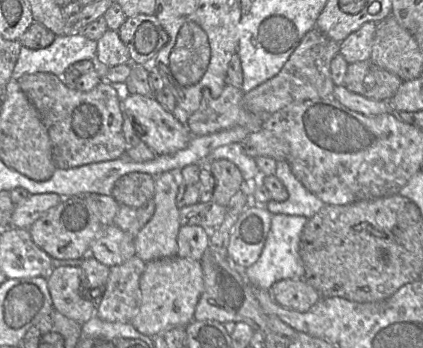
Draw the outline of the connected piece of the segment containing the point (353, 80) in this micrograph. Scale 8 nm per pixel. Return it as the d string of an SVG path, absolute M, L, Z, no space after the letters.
M369 59L349 64L343 85L349 91L366 98L377 101L389 101L402 83L403 81L398 76L378 67Z

